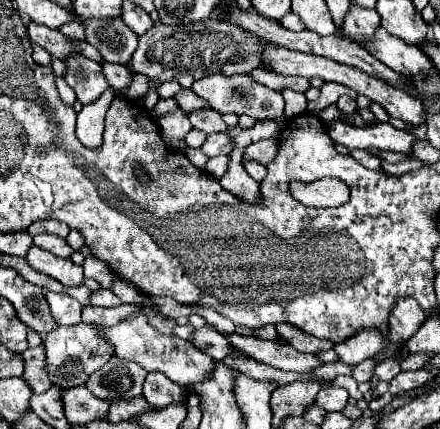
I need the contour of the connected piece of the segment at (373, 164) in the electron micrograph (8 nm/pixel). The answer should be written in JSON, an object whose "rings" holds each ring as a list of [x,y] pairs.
{"rings":[[[359,149],[359,151],[349,151],[349,153],[351,153],[351,157],[353,157],[355,161],[359,161],[359,163],[361,163],[363,167],[367,167],[367,169],[379,171],[381,165],[383,165],[383,161],[379,161],[377,155],[369,155],[369,153],[363,151],[363,149]]]}

